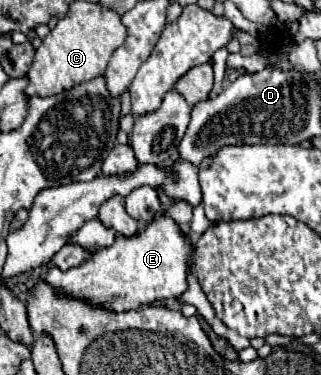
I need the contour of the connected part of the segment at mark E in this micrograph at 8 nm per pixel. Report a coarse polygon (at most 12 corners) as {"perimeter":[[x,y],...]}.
{"perimeter":[[161,212],[45,282],[123,312],[179,298],[189,234]]}

